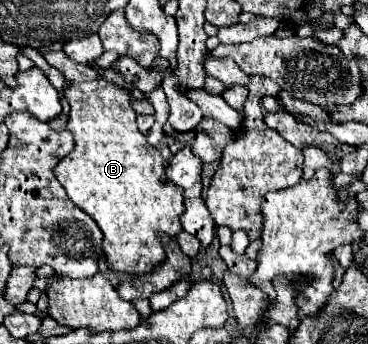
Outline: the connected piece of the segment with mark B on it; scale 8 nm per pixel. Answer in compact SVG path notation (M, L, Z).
M102 78L92 82L68 82L62 90L62 96L70 104L68 114L68 130L74 136L74 150L66 154L54 168L54 176L66 188L70 200L80 206L86 214L94 218L94 222L104 232L102 252L112 270L122 270L128 274L142 274L152 270L156 264L164 260L164 248L156 238L156 232L166 232L168 236L176 236L180 226L180 214L184 212L182 188L172 184L164 174L164 160L160 152L146 142L146 138L138 132L136 112L130 106L128 90L108 84Z

